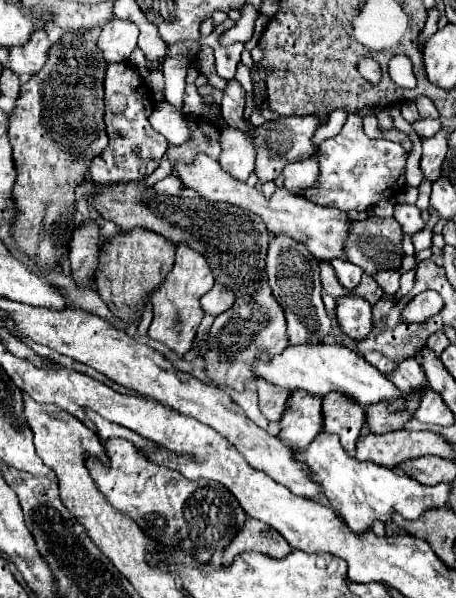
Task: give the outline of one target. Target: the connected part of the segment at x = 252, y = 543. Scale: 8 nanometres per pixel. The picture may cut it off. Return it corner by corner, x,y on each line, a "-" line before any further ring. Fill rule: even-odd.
247,517
247,523
243,523
237,539
233,539
229,547
225,547
223,565
233,563
233,559
243,551
265,551
267,555
281,559
293,549
289,547
289,543
285,543
285,539
281,539
281,535
277,535
277,531
273,531
273,527
261,523
259,519

